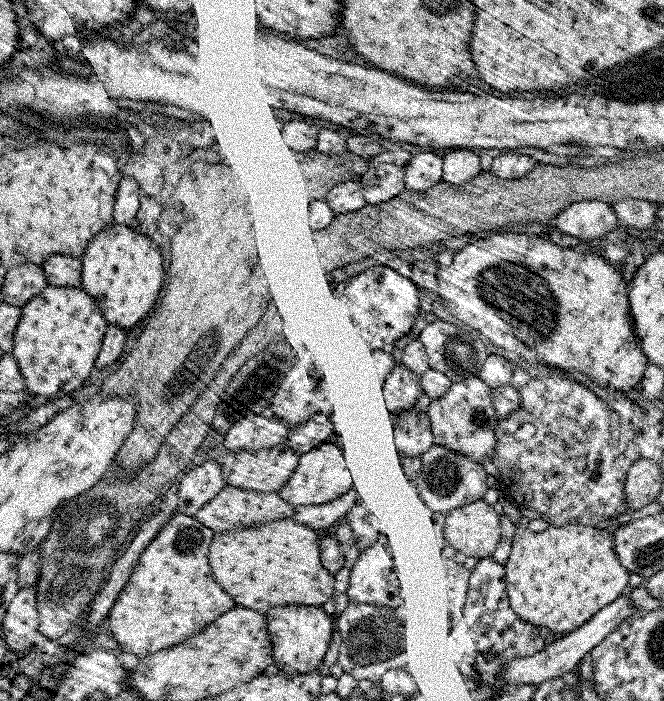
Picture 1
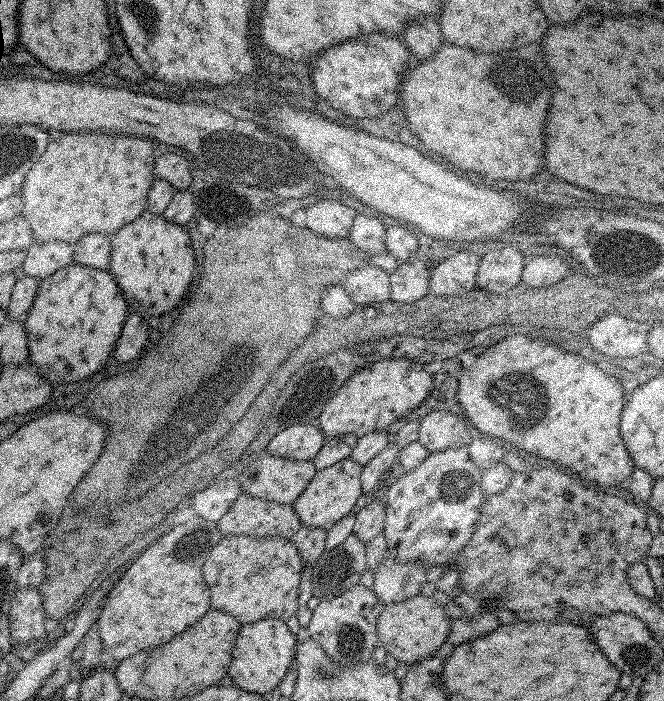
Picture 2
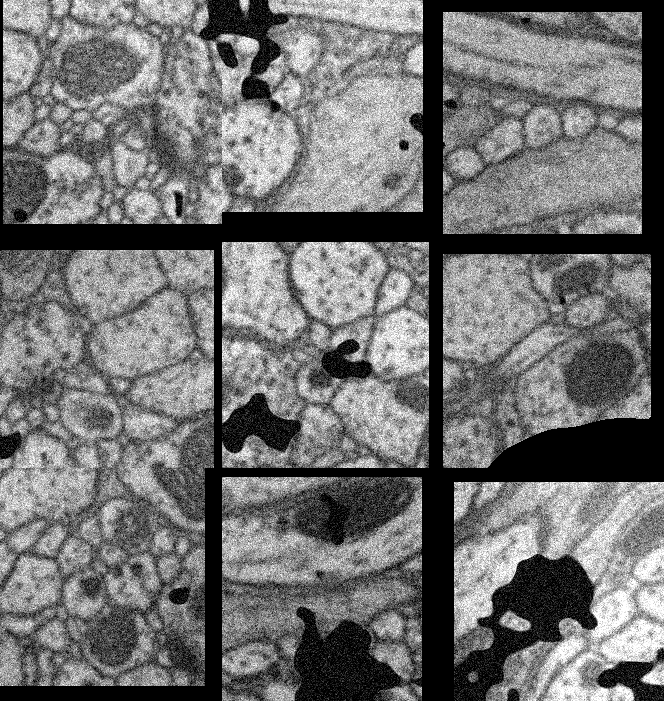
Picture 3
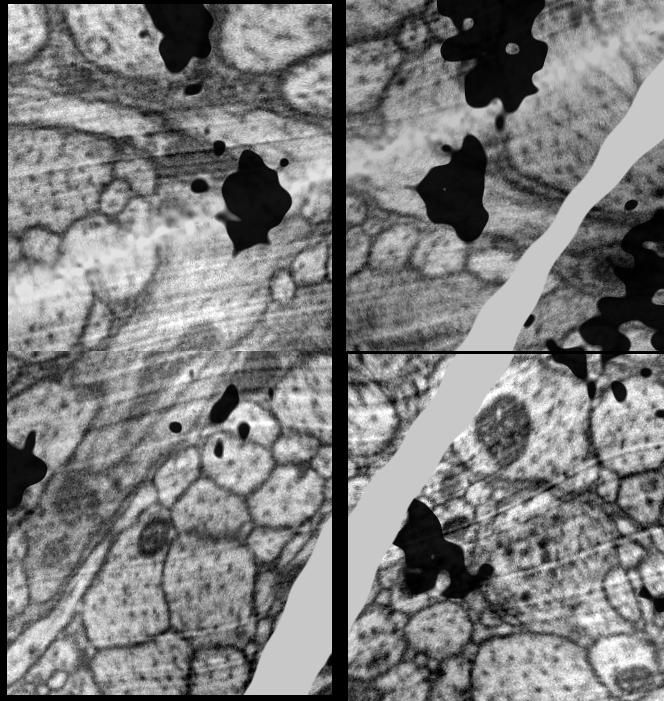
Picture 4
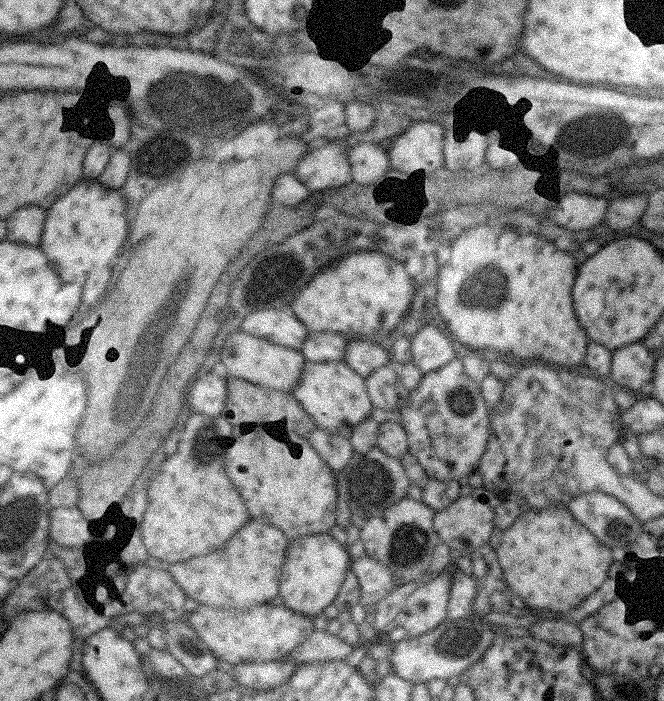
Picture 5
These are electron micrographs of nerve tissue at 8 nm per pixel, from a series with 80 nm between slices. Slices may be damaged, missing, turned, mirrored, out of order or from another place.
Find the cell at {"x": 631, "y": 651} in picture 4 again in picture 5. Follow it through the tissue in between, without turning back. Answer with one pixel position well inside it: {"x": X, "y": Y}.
{"x": 609, "y": 520}

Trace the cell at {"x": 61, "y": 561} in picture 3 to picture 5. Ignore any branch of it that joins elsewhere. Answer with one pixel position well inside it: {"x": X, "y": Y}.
{"x": 386, "y": 390}

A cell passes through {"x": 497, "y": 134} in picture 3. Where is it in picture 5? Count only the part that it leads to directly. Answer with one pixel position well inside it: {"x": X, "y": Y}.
{"x": 368, "y": 162}

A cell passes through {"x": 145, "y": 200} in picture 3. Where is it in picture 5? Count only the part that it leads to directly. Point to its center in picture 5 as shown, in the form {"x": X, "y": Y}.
{"x": 391, "y": 694}

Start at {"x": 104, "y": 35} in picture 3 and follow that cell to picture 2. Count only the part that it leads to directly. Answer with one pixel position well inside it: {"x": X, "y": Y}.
{"x": 316, "y": 676}

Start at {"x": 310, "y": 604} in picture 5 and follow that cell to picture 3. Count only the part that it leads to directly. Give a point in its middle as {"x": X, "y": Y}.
{"x": 11, "y": 60}

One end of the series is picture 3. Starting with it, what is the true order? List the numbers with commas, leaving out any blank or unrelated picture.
3, 1, 4, 2, 5

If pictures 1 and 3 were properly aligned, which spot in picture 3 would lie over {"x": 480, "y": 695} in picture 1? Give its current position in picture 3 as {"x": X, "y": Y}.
{"x": 167, "y": 137}

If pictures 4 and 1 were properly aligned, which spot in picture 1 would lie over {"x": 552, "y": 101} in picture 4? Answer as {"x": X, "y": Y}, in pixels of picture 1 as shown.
{"x": 530, "y": 23}

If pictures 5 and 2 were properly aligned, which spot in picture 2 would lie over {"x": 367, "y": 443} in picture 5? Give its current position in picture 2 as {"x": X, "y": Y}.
{"x": 344, "y": 533}

